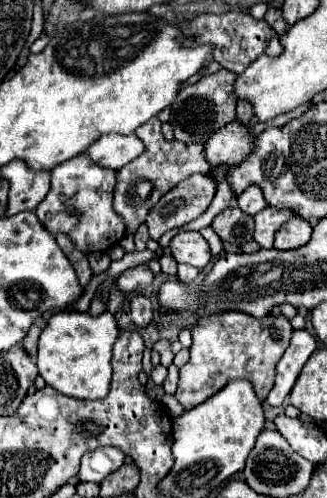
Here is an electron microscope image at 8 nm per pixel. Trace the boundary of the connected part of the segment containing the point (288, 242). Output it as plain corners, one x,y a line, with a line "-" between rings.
305,219
287,221
275,235
277,249
299,249
307,245
311,239
311,225

